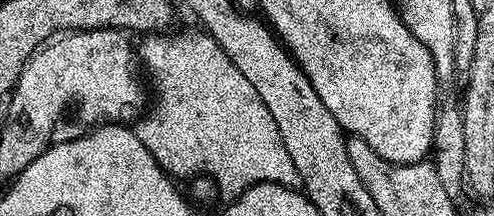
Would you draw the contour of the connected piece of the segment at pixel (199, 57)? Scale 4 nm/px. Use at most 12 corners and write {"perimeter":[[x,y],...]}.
{"perimeter":[[153,32],[135,133],[238,198],[300,187],[275,119],[210,34]]}

